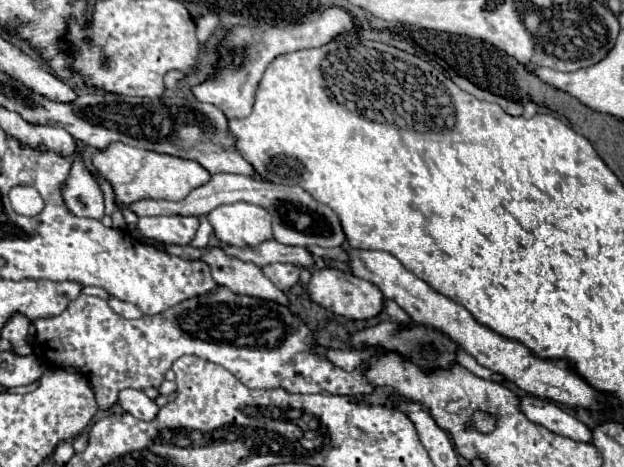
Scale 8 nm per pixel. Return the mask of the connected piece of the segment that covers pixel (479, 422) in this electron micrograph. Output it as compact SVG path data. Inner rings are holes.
M474 412L474 414L472 414L472 426L474 426L478 432L488 434L488 432L492 432L492 430L496 428L496 418L490 416L490 414L486 414L486 412Z

